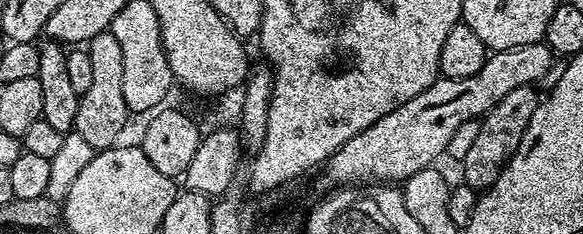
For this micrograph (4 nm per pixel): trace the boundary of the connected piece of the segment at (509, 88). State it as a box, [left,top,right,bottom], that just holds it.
[325,41,551,185]

